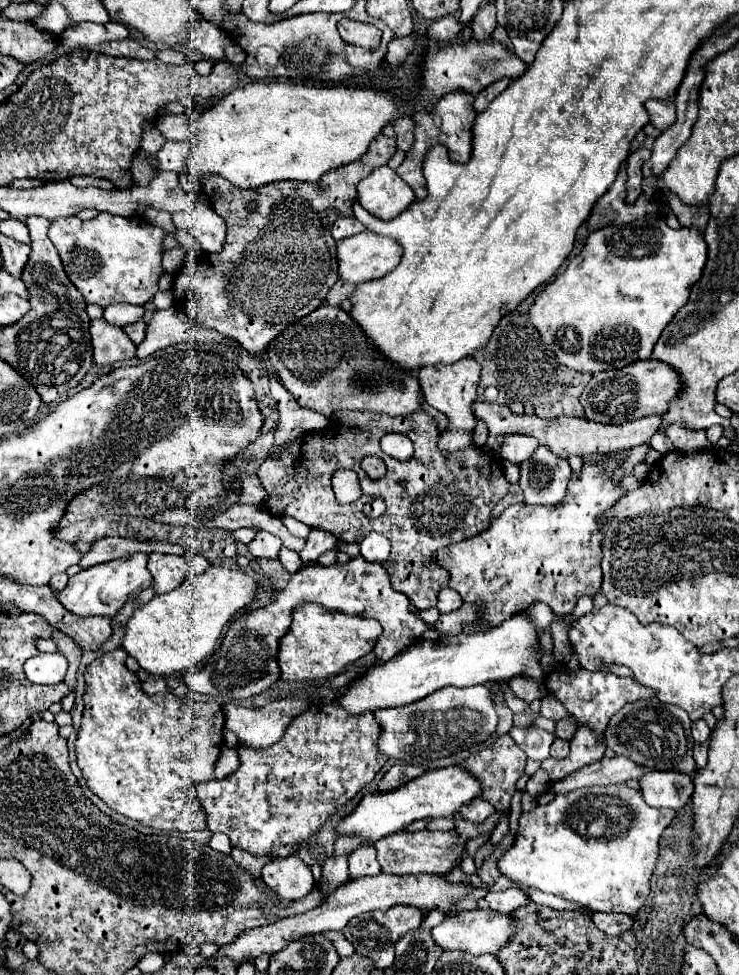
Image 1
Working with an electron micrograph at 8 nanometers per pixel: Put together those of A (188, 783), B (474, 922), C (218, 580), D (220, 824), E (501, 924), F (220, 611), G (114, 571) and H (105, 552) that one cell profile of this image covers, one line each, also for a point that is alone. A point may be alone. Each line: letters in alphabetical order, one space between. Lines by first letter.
A
B E
C F
D
G
H

